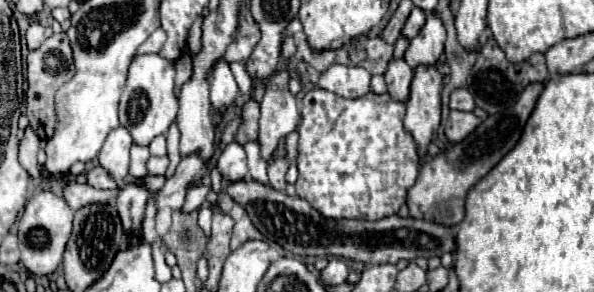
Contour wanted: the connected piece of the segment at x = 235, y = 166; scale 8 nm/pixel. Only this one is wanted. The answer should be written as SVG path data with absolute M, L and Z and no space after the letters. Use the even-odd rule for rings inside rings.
M235 140L231 144L227 144L227 148L219 156L217 168L223 174L225 182L243 180L247 176L247 172L249 172L249 168L247 168L247 156L245 156L243 146L237 144Z

